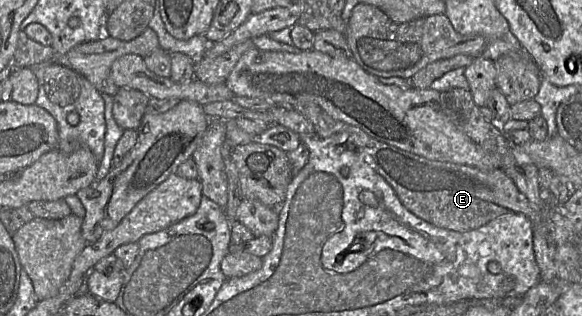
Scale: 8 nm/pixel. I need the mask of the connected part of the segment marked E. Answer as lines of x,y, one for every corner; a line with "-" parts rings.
308,105
300,113
313,124
320,138
328,138
338,132
351,135
346,143
359,154
363,154
364,150
371,156
373,168
393,187
401,203
418,217
438,227
470,231
510,212
524,214
532,225
540,222
541,209
527,199
502,168
484,171
468,165
424,158
378,141
358,127
335,120
316,105

